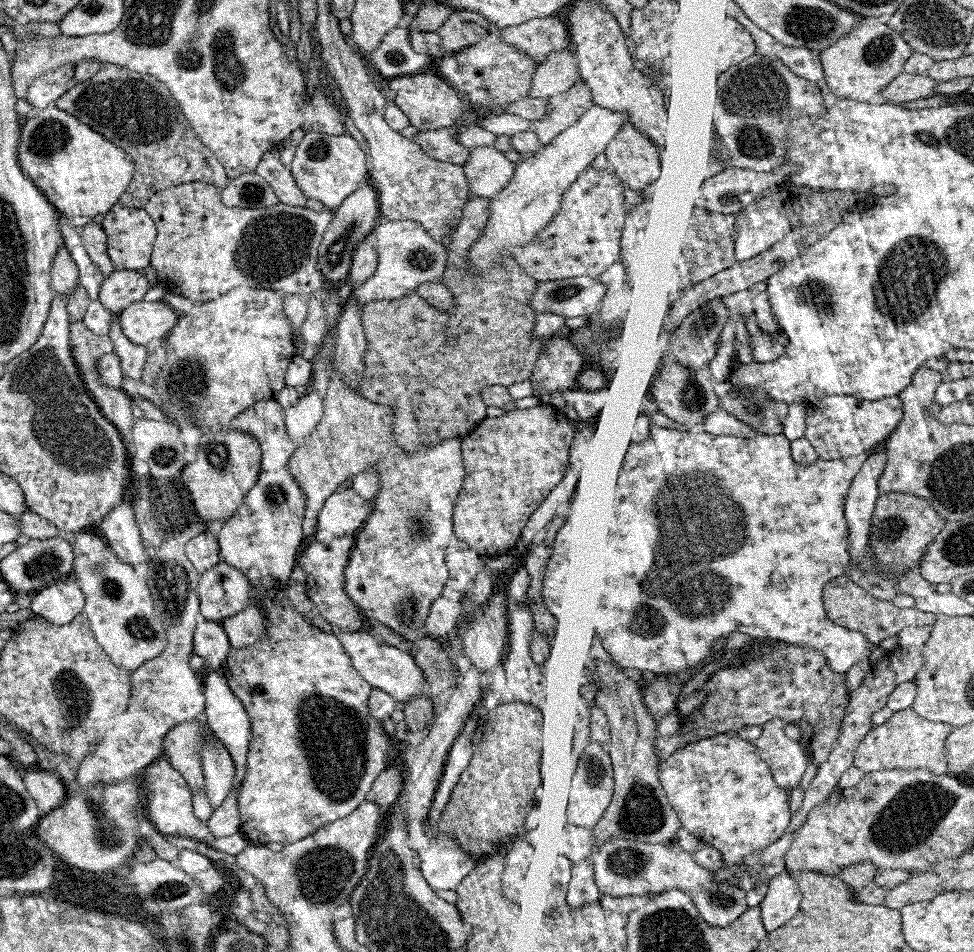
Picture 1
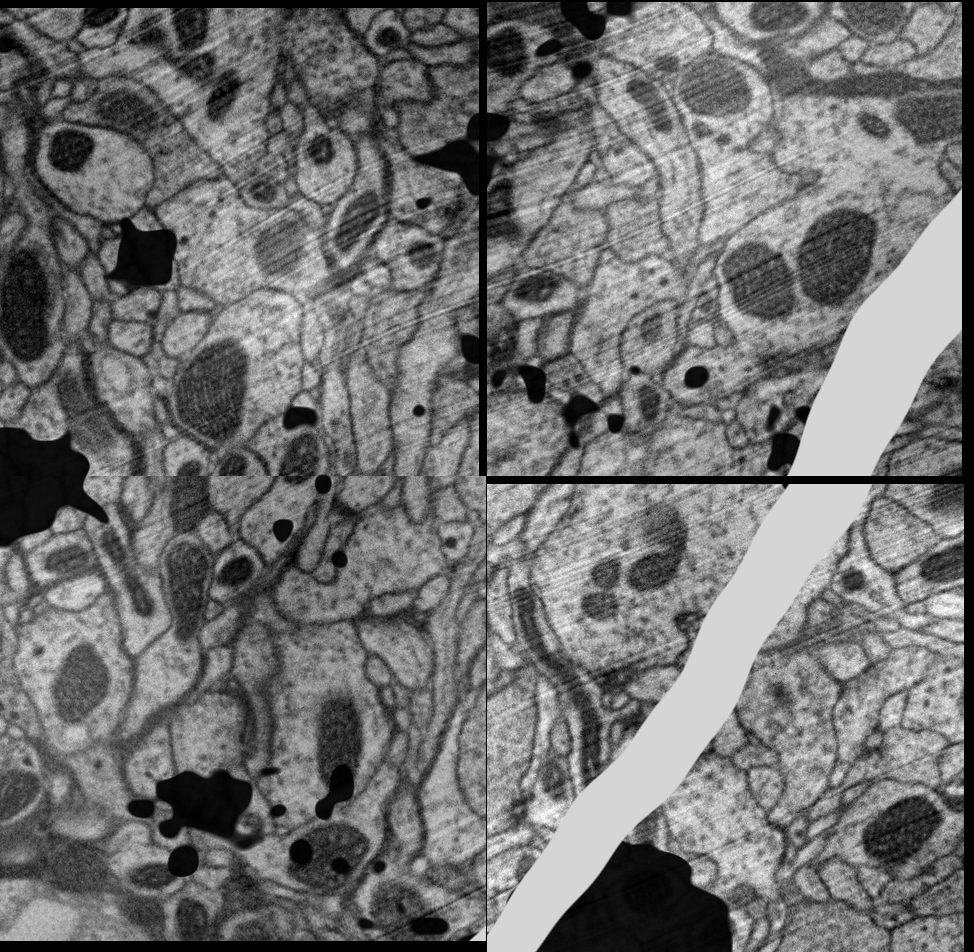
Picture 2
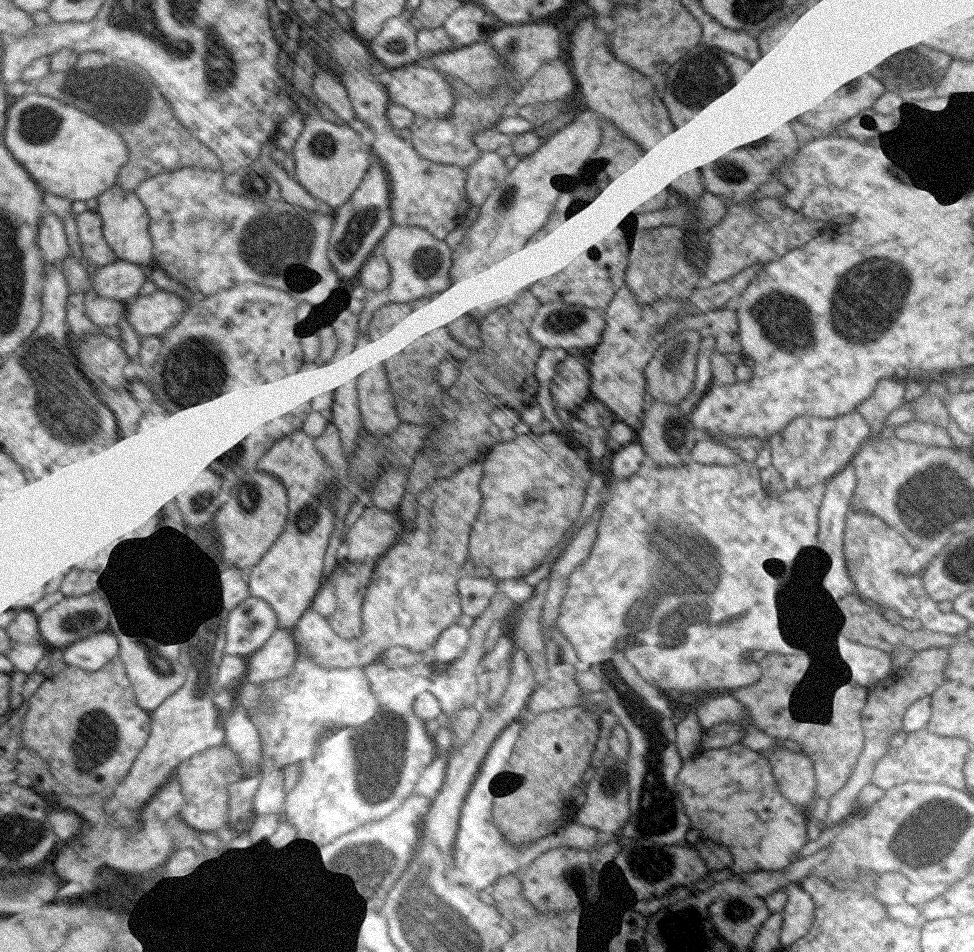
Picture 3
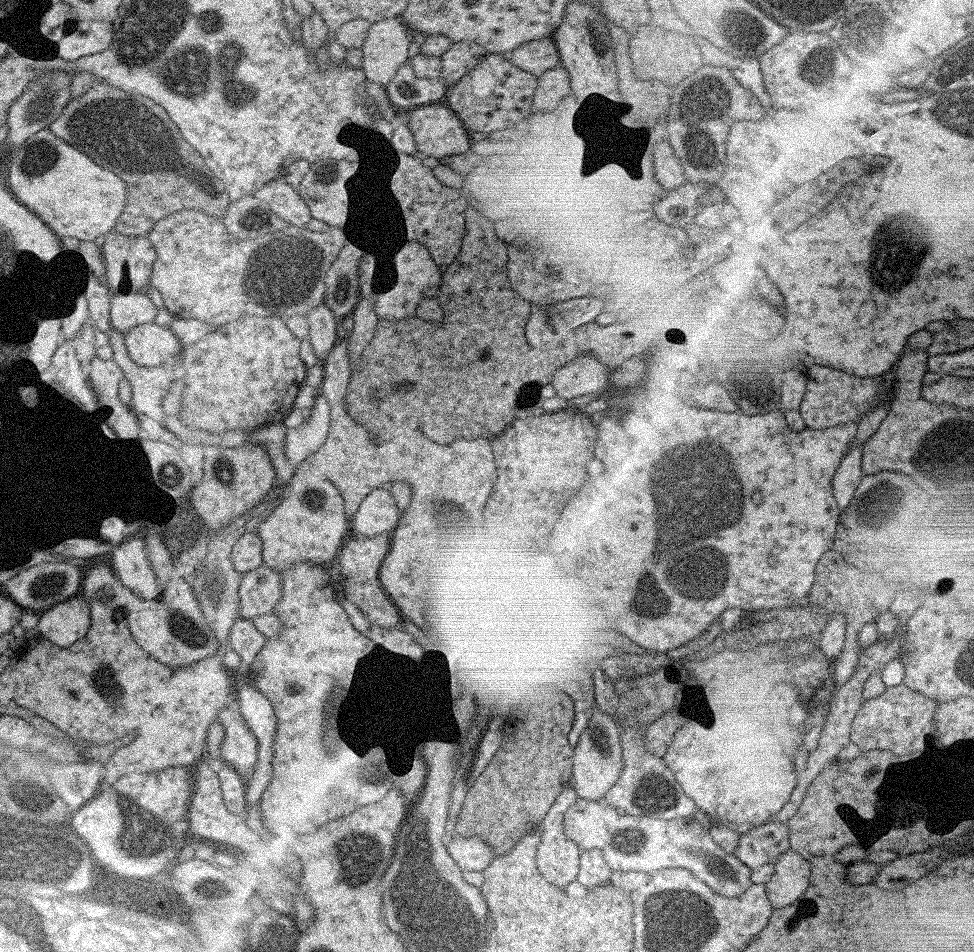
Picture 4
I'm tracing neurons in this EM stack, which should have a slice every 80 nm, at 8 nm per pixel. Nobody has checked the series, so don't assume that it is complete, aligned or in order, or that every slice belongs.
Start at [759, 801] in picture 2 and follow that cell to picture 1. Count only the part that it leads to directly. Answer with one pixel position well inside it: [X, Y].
[785, 756]

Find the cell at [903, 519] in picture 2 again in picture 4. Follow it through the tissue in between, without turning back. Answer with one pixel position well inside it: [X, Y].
[870, 535]

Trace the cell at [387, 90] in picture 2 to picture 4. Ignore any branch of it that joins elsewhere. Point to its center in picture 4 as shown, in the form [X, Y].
[439, 132]

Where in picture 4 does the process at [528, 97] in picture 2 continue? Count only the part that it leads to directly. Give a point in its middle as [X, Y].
[552, 86]

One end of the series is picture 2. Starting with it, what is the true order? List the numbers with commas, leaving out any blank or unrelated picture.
2, 3, 1, 4

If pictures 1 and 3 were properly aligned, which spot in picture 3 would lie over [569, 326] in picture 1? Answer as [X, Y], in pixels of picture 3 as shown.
[576, 355]

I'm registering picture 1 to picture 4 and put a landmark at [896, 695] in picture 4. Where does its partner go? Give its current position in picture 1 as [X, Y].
[899, 719]

